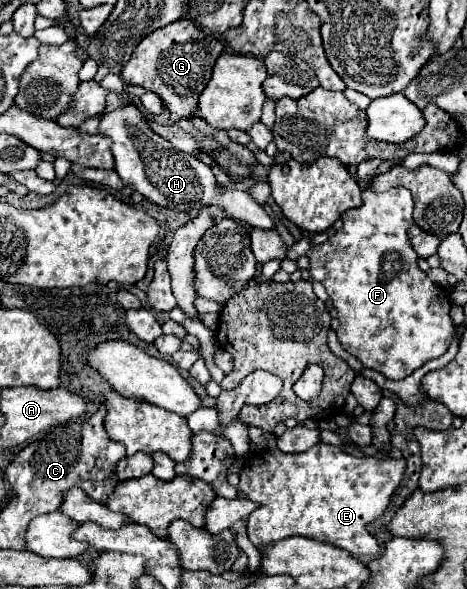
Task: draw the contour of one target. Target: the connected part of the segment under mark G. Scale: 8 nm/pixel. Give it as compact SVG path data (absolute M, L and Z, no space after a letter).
M181 18L163 30L155 30L139 42L131 60L123 66L121 78L127 84L143 86L161 96L173 116L193 116L197 112L197 98L211 78L215 60L223 52L223 42L205 34L189 18Z

